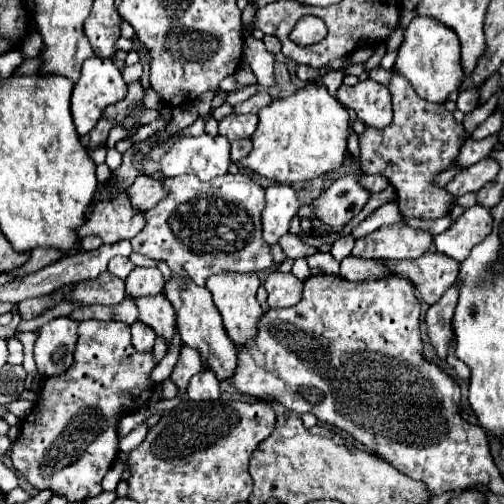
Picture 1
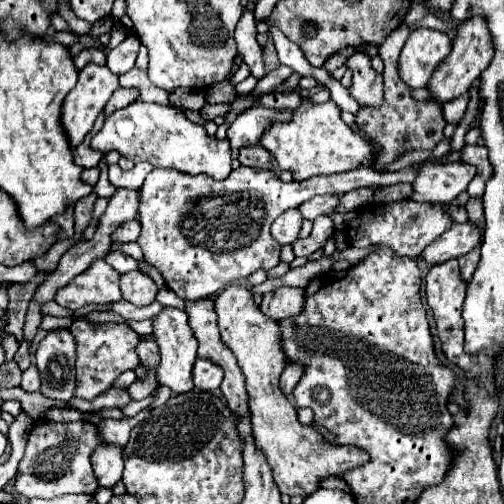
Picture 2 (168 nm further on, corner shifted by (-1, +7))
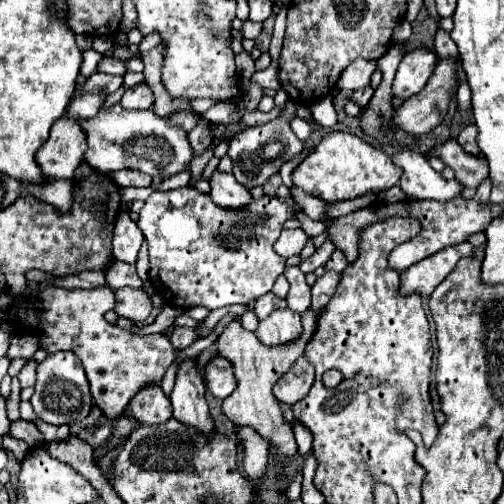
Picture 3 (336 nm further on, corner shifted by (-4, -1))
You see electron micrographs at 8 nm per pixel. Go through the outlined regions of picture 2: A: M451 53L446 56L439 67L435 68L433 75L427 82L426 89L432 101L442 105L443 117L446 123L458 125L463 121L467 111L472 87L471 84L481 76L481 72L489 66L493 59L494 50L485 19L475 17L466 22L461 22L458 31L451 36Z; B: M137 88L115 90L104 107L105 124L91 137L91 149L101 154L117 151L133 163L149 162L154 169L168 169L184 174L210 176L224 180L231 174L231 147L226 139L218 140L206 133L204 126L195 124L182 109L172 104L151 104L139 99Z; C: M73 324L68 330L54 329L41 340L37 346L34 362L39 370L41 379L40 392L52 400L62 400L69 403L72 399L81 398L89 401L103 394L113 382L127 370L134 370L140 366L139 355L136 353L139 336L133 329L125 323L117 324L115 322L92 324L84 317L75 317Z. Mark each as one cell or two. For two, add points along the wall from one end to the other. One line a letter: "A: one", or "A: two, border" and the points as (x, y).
A: two, border (468, 91), (464, 91), (457, 97), (444, 101), (441, 104)
B: two, border (138, 99), (135, 99), (125, 107), (115, 109), (106, 116)
C: two, border (69, 329), (75, 343), (76, 383), (74, 395), (76, 397)

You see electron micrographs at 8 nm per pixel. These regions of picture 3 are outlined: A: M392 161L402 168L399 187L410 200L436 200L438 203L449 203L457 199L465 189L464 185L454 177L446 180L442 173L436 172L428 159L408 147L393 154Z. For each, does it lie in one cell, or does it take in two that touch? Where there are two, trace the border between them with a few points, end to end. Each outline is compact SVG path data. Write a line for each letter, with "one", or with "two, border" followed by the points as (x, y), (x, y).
A: one

